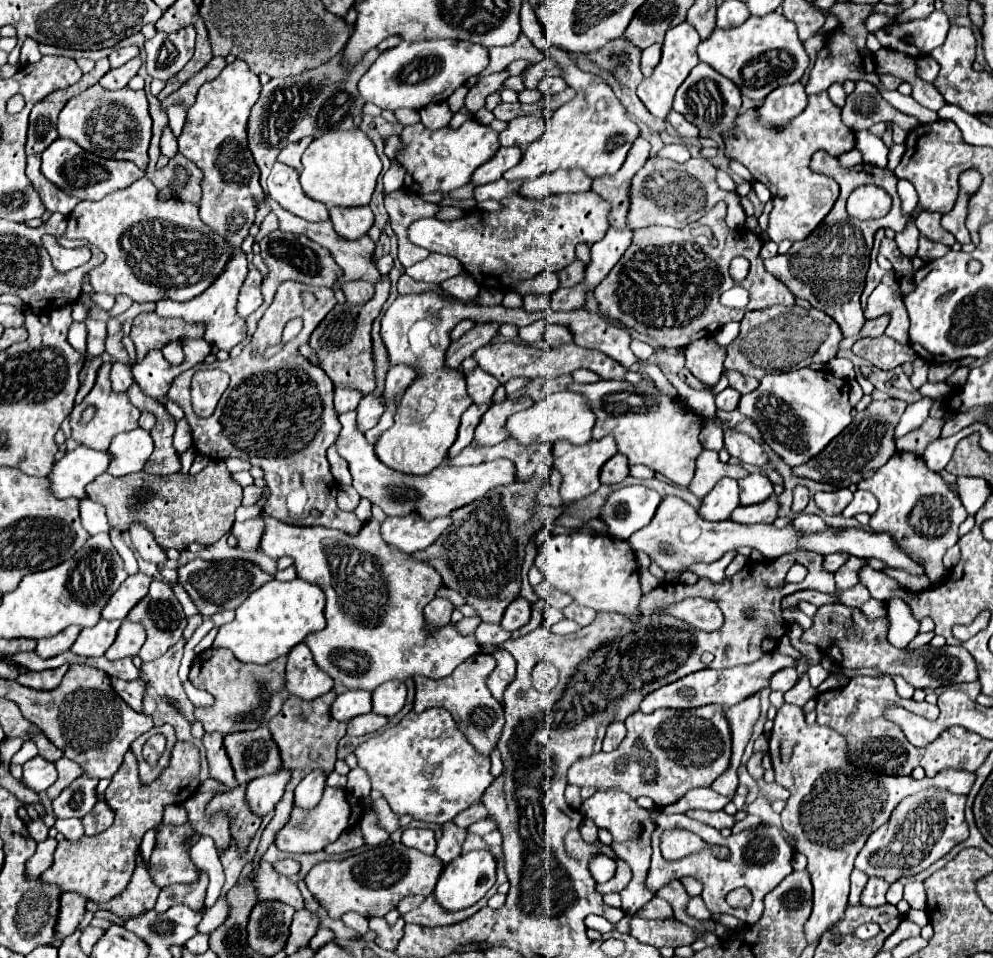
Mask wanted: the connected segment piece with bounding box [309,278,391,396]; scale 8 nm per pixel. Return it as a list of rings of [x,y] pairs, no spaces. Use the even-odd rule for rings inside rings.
[[[383,278],[375,284],[375,296],[361,304],[361,306],[349,306],[349,304],[337,304],[323,322],[313,330],[309,338],[309,346],[319,358],[319,364],[323,372],[333,380],[335,386],[355,388],[363,396],[371,394],[377,386],[375,382],[375,364],[373,364],[373,344],[371,344],[371,324],[381,314],[381,306],[389,298],[389,280]]]

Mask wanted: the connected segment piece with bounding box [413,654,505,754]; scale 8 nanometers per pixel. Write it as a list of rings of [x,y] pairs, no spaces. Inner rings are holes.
[[[477,654],[477,658],[469,658],[469,662],[463,662],[461,666],[457,666],[457,670],[453,670],[453,674],[449,674],[447,678],[415,678],[415,688],[417,688],[417,696],[415,696],[415,712],[423,712],[427,708],[433,706],[441,706],[445,710],[451,712],[453,720],[457,722],[457,726],[461,728],[461,732],[467,736],[467,740],[481,752],[481,754],[489,754],[501,736],[503,730],[503,706],[491,696],[485,680],[489,676],[489,672],[493,672],[495,668],[495,658],[489,654]]]

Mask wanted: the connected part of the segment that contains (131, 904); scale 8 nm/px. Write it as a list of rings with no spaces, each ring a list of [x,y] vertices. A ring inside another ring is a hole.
[[[137,856],[137,870],[133,872],[129,886],[107,903],[98,904],[88,900],[86,910],[92,913],[97,912],[98,909],[109,910],[123,920],[129,920],[137,914],[145,914],[147,910],[151,910],[155,906],[157,896],[159,896],[159,888],[153,884],[147,866],[143,866],[141,858]]]

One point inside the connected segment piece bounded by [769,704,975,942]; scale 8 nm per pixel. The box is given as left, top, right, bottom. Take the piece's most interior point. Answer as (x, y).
(833, 807)

